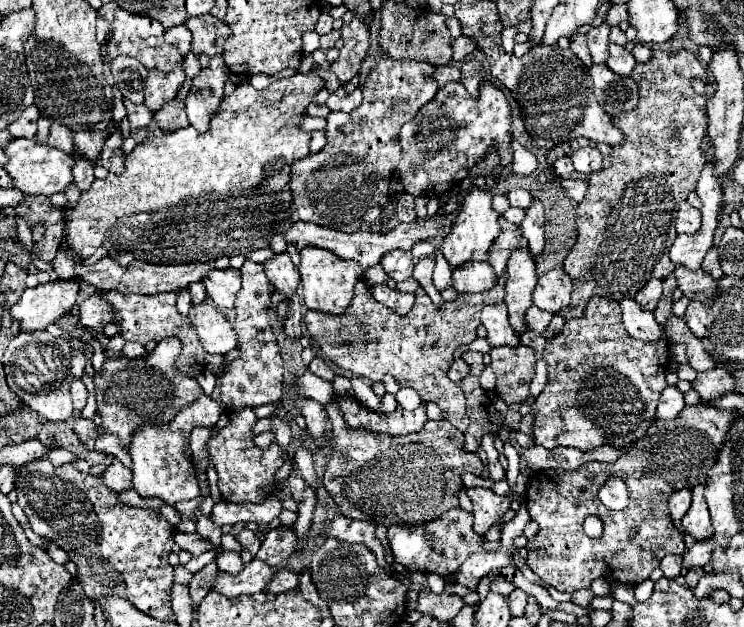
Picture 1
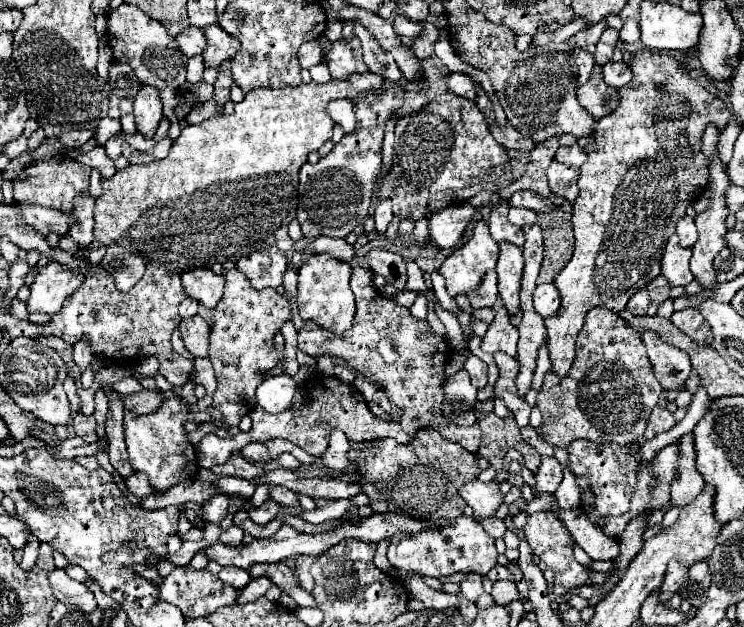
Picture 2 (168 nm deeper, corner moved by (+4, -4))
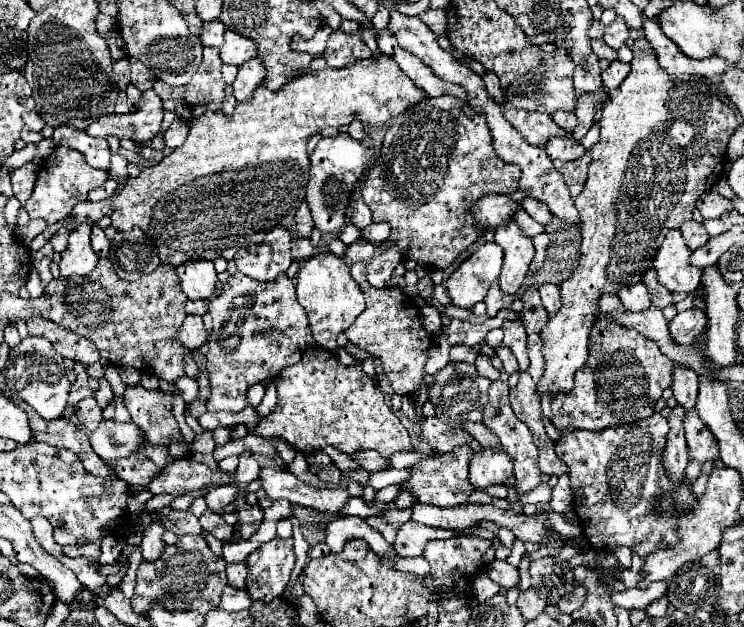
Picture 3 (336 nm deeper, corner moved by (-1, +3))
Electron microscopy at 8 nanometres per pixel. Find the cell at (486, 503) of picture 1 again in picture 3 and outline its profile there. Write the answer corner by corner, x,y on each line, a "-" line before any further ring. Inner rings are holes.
485,449
475,453
469,467
469,479
475,489
485,489
491,483
505,483
513,473
513,461
503,451

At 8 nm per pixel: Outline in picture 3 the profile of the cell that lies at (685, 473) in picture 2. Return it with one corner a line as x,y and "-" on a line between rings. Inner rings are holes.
695,409
685,413
683,427
685,427
685,435
687,435
689,459
697,459
697,461
705,463
709,459
719,457
719,447
715,445
711,431
707,429
707,425
703,425
703,421
701,421
699,413
695,413

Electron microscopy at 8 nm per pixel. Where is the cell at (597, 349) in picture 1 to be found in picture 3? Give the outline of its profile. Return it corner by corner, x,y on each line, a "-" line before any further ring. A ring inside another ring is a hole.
595,321
591,335
589,335
589,359
587,365
583,365
575,373
575,387
567,395
557,395
551,401
551,423
565,431
565,429
591,429
599,431
613,425
627,425
639,419
645,419
653,413
655,401
661,397
661,393
671,387
671,369
675,363
669,357
663,357
649,339
641,337
635,329
623,329
623,325
617,325
615,321

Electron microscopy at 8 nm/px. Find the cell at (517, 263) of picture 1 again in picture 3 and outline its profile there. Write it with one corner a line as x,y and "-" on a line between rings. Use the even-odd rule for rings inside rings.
503,223
495,229
495,243
503,249
505,255
499,275
501,291
517,293
533,259
533,241
519,229
519,225

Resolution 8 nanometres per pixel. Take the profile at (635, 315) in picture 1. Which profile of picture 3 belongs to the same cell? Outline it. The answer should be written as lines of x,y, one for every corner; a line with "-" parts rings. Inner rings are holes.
675,367
673,369
673,397
683,409
693,409
699,393
697,373
689,367

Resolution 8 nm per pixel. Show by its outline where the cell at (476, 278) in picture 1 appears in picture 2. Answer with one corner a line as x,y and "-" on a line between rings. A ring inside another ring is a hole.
490,270
484,278
482,284
468,294
468,300
472,304
472,308
486,308
486,306
494,306
496,298
498,298
498,290
496,290
496,272

